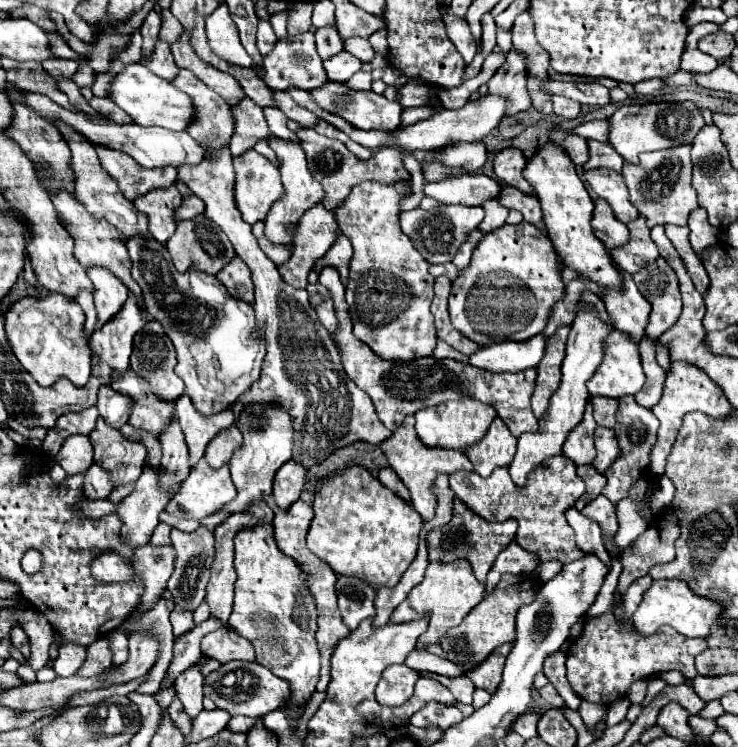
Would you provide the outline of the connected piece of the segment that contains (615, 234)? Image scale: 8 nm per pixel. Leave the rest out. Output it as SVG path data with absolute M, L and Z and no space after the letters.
M601 198L595 200L595 212L593 212L591 224L593 224L595 236L605 244L607 250L623 246L629 238L629 228L623 222L617 222L617 218L613 216L613 210Z

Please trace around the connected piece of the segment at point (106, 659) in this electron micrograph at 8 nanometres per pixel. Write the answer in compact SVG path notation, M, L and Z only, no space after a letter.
M105 638L89 644L87 648L87 658L83 666L77 670L77 676L95 676L101 674L105 668L111 666L111 650Z

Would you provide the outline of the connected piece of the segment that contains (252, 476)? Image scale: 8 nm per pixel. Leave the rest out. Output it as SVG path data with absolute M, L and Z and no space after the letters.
M263 406L259 416L253 416L247 412L241 414L237 428L243 434L243 448L239 448L229 462L229 472L231 472L231 480L237 488L237 498L231 500L229 504L225 504L225 508L215 512L213 516L203 518L201 526L209 528L209 532L213 532L217 528L217 524L225 522L225 516L231 516L233 512L249 510L249 506L253 502L263 500L263 496L271 492L275 472L293 454L293 426L291 426L291 422L293 422L293 418L285 410L281 410L279 406Z

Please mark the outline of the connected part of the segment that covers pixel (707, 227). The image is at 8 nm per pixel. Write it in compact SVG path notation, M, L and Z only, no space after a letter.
M697 208L689 216L689 228L691 228L691 246L695 252L705 252L705 248L713 248L713 244L719 242L719 230L715 230L703 212L703 208Z

